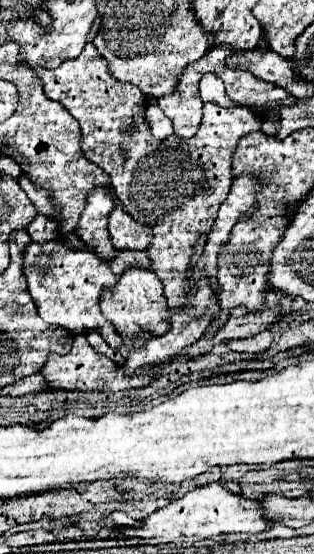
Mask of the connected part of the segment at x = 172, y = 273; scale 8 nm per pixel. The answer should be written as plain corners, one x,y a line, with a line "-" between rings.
87,43
77,59
61,63
57,69
35,69
43,93
59,101
81,125
83,155
99,165
109,177
125,211
153,229
153,243
147,249
153,271
165,287
171,309
191,307
195,315
219,315
215,297
203,275
191,283
191,253
199,235
209,235
215,215
227,199
231,187
231,155
237,141
261,129
261,117
249,107
219,107
205,103
199,133
191,139
171,135
163,141
155,139
145,121
145,99
131,83
117,81
107,61
93,43

